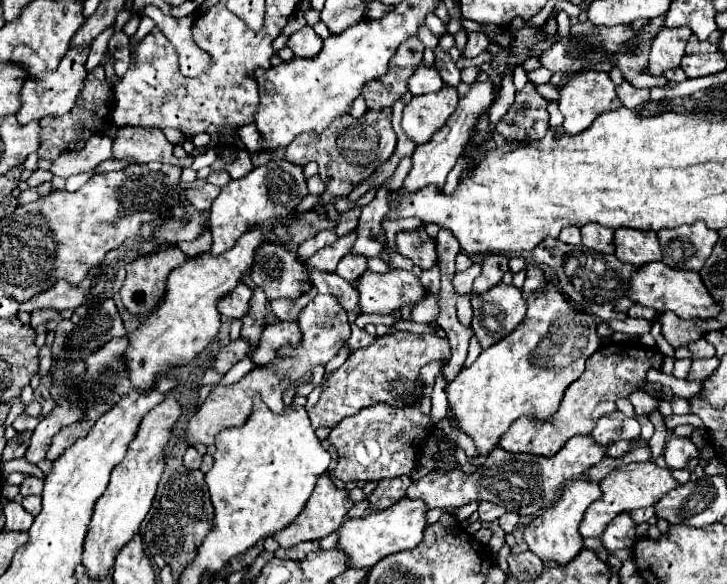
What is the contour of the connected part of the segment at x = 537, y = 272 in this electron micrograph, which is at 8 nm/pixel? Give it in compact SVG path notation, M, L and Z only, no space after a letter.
M527 265L527 279L525 279L525 285L523 285L523 297L527 299L535 289L543 287L547 281L545 281L545 275L539 267L535 265Z

